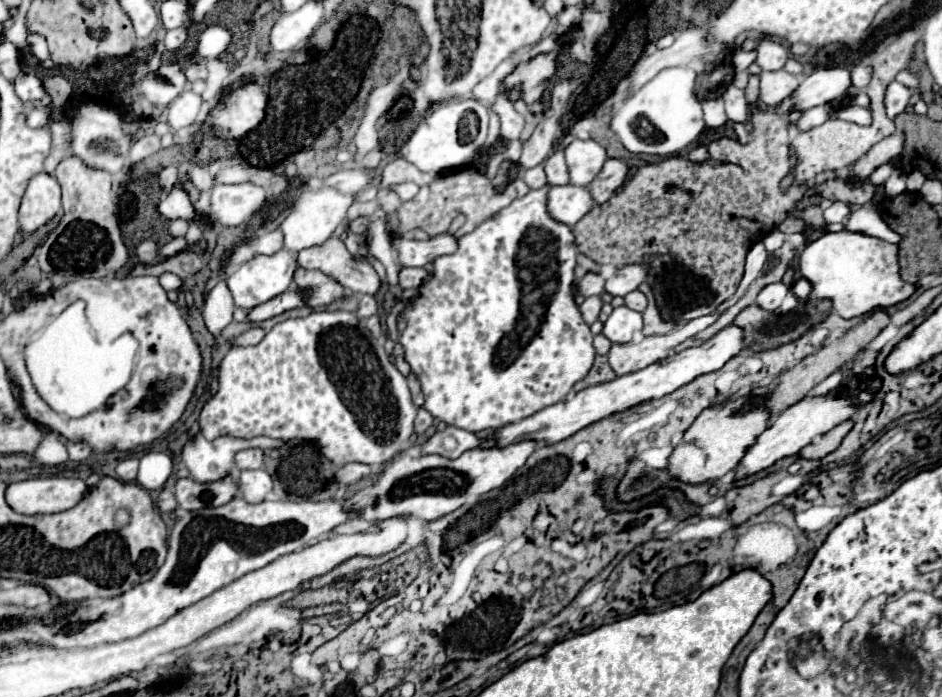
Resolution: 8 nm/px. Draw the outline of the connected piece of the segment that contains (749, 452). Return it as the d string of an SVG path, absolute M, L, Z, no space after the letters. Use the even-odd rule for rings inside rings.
M864 379L862 381L862 393L858 397L836 397L836 393L828 393L822 397L806 397L802 401L798 401L796 405L788 407L784 413L780 413L766 431L762 431L762 435L758 435L758 439L754 441L754 445L750 445L746 449L746 455L742 457L742 461L736 467L736 475L734 481L746 479L748 475L754 475L758 471L764 471L768 467L772 467L778 459L796 455L802 447L806 447L812 437L816 435L824 435L830 429L834 429L836 425L840 425L842 421L848 421L860 407L860 403L866 403L874 397L874 393L880 389L880 379ZM866 387L866 391L864 391Z

